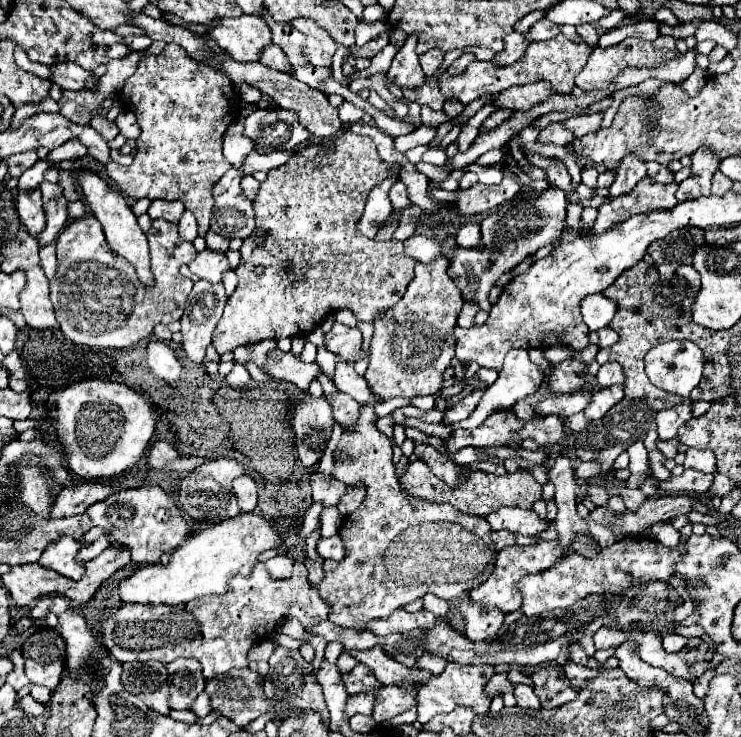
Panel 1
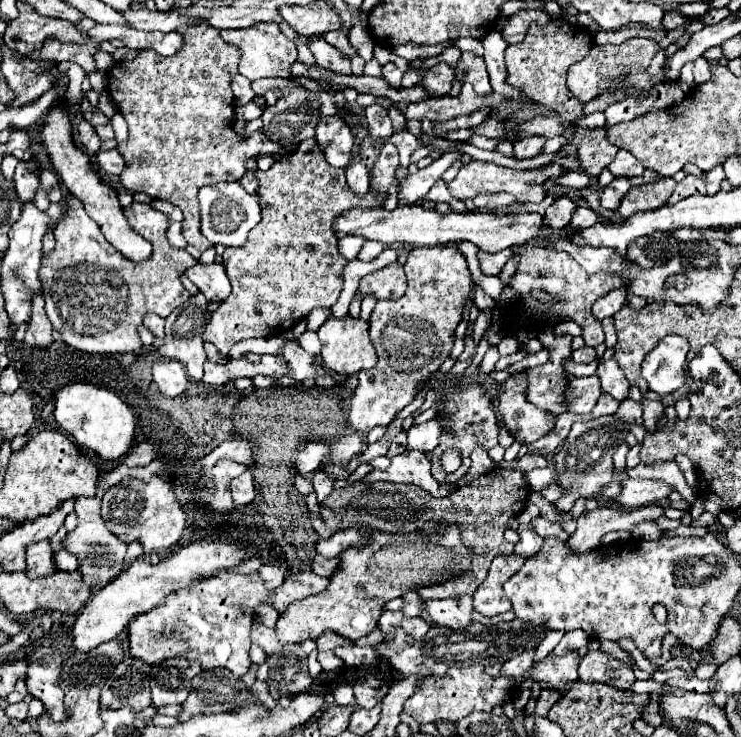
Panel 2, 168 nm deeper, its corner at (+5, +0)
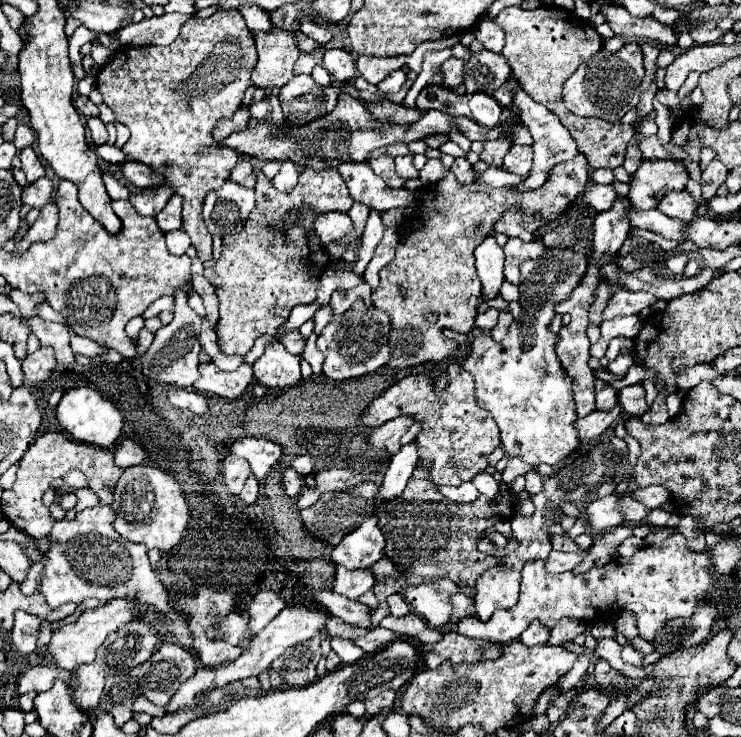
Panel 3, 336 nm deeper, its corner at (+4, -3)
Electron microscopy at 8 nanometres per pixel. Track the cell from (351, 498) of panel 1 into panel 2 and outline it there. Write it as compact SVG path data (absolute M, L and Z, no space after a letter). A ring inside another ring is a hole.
M401 453L391 459L391 467L387 471L371 471L367 473L361 481L357 483L367 483L373 485L377 481L389 481L389 483L413 483L413 485L423 485L433 497L445 497L449 495L447 489L443 489L437 479L431 475L431 463L423 453Z

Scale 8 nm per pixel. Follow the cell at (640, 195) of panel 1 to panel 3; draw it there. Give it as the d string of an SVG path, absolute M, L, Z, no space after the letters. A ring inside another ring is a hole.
M642 160L638 172L634 174L636 180L630 186L630 202L634 206L634 210L650 210L656 208L658 202L664 198L666 192L684 190L686 182L688 182L688 170L684 164L678 164L674 160Z

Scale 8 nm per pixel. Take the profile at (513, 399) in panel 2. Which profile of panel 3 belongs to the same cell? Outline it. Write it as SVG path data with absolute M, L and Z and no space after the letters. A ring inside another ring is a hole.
M546 248L546 252L538 260L526 260L520 268L520 306L522 316L514 320L508 328L508 334L504 340L496 342L488 332L474 334L470 340L470 354L462 362L462 368L474 376L474 396L480 408L488 410L494 418L494 422L500 428L500 442L506 456L518 456L530 466L548 464L554 466L574 454L580 446L578 432L574 428L576 406L572 398L572 380L562 368L558 356L556 356L556 344L558 334L550 332L550 322L554 320L556 312L554 306L568 300L572 296L572 290L580 284L588 268L588 260L584 256L578 256L578 252L566 252L566 248Z

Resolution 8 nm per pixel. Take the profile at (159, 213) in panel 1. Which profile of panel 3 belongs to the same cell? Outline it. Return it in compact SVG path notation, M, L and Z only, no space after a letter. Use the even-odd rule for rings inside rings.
M174 194L174 196L168 200L168 204L164 206L164 210L156 216L156 222L158 222L158 226L160 226L164 232L182 228L182 198L180 198L178 194Z

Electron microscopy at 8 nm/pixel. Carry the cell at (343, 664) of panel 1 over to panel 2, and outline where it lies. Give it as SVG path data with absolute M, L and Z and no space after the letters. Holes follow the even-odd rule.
M337 685L337 689L333 689L335 701L339 705L351 705L355 707L355 697L353 697L353 689L349 685Z

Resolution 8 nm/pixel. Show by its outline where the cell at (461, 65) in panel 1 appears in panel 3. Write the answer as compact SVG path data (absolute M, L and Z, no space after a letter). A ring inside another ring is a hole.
M488 50L472 54L472 58L464 66L464 84L468 94L484 92L488 96L494 94L512 74L510 64L502 54L494 54Z

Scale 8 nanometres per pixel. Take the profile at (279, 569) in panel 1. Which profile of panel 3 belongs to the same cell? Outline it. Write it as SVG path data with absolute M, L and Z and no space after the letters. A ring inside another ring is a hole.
M260 590L260 592L254 596L254 600L252 600L252 604L250 604L250 610L248 610L248 614L250 614L248 630L250 630L252 634L260 632L266 624L270 624L270 622L278 616L278 612L280 612L284 606L286 606L286 604L284 604L284 600L282 600L278 594L274 594L274 592L270 592L270 590Z

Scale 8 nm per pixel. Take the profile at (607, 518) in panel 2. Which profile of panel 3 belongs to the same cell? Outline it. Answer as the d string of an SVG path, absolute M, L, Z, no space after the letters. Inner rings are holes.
M582 550L580 554L574 552L550 552L550 556L546 558L546 572L550 574L558 574L558 572L568 572L572 570L576 564L580 564L580 560L588 554L588 550Z

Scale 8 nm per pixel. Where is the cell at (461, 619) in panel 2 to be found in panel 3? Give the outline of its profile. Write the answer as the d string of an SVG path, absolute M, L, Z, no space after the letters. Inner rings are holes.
M436 578L418 586L406 586L402 596L406 604L420 614L432 628L446 628L450 618L450 594L458 592L458 586L448 578Z

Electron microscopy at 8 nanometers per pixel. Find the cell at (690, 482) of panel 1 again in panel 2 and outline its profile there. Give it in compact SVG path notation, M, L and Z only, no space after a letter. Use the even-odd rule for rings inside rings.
M625 479L621 481L621 485L623 485L623 491L613 501L629 509L651 505L655 501L663 501L673 493L671 485L657 481L657 479Z

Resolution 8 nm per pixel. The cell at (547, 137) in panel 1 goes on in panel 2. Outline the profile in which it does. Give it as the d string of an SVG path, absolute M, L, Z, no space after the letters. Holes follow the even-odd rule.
M525 137L525 139L521 139L521 141L517 141L515 145L513 145L513 149L515 149L515 155L517 155L517 159L527 159L527 157L535 157L539 151L541 151L541 147L545 145L545 137Z

